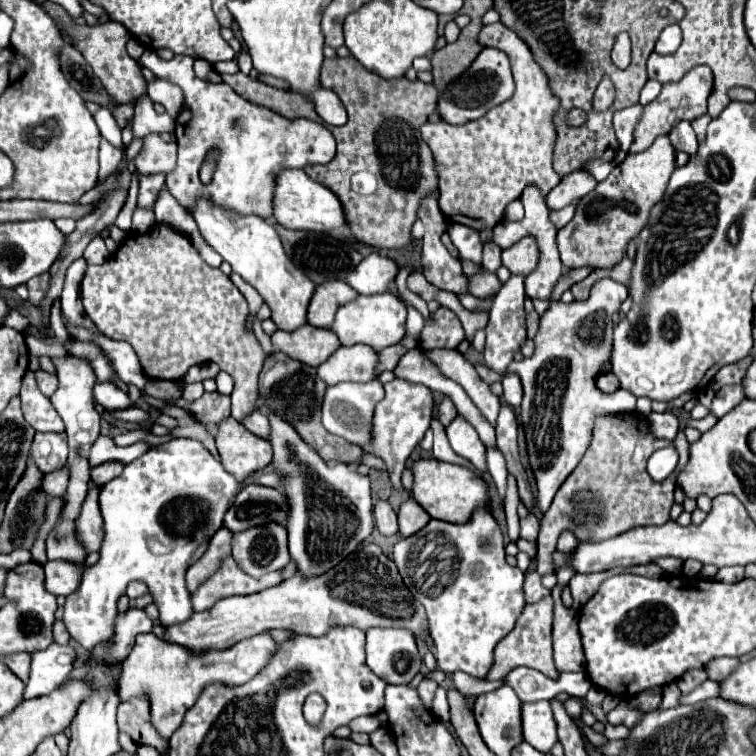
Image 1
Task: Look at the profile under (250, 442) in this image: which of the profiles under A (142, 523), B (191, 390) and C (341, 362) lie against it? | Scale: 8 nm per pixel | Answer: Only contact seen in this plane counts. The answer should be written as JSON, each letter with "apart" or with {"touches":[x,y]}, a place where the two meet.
{"A":{"touches":[244,477]},"B":"apart","C":"apart"}

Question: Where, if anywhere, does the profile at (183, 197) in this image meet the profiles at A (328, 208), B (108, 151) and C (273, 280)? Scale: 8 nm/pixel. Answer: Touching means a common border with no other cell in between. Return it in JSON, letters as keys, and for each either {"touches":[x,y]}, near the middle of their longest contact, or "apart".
{"A":{"touches":[275,186]},"B":"apart","C":{"touches":[229,210]}}

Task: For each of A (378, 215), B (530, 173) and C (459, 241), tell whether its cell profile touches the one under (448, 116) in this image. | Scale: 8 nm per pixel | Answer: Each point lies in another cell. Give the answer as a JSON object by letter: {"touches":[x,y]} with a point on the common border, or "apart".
{"A":{"touches":[437,102]},"B":{"touches":[500,103]},"C":"apart"}

